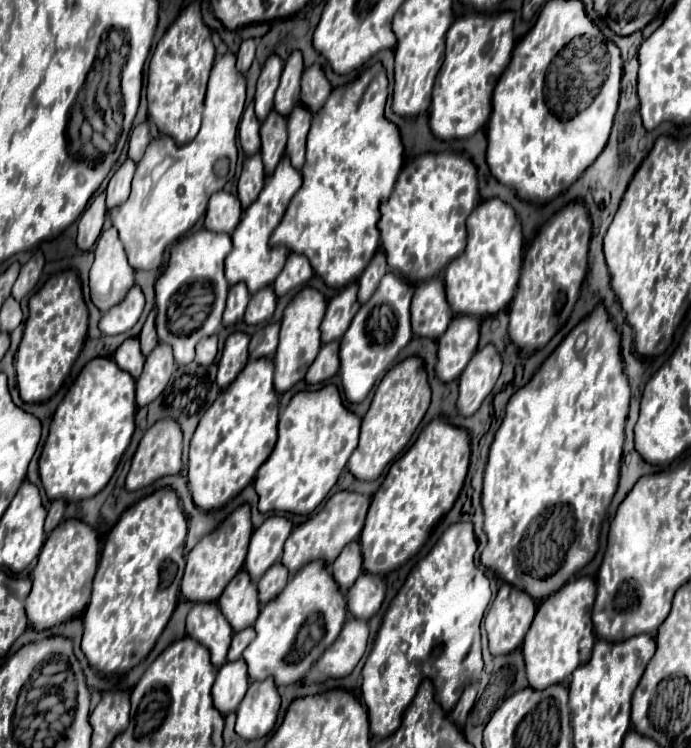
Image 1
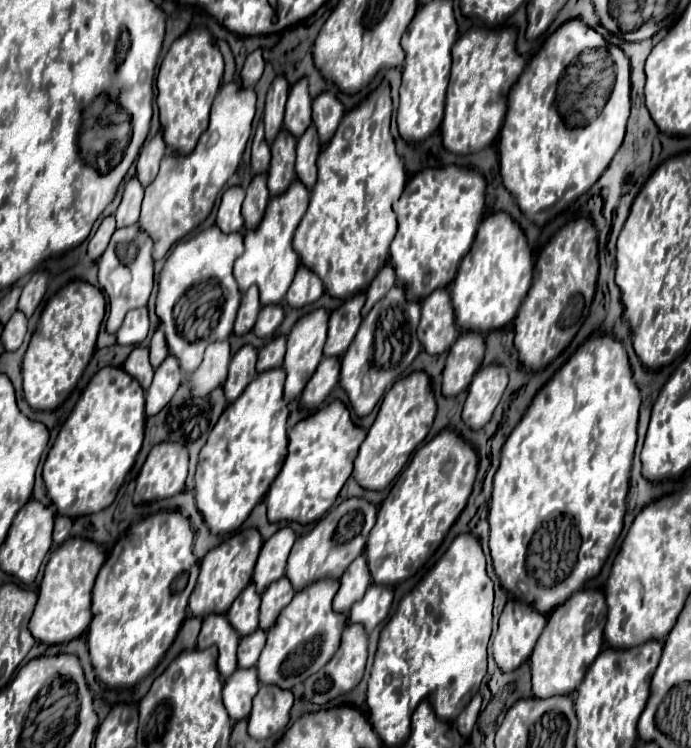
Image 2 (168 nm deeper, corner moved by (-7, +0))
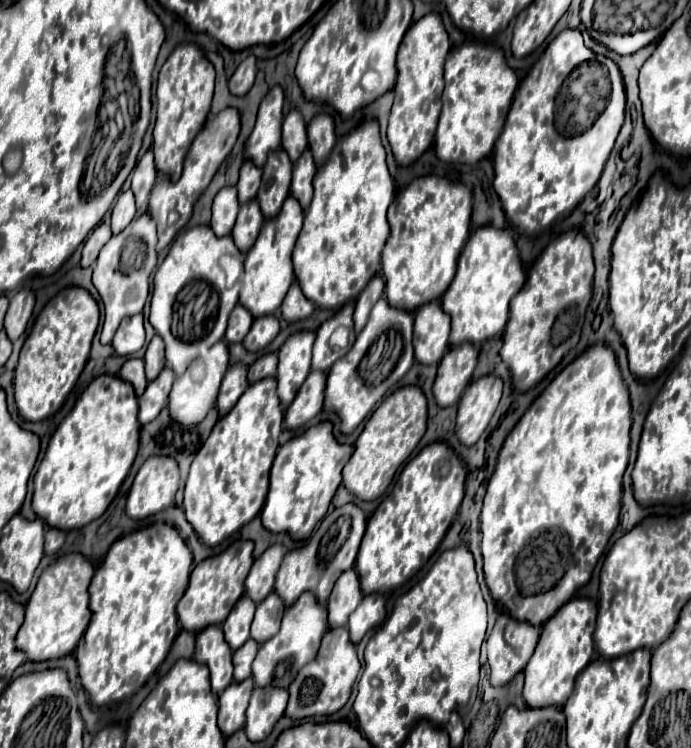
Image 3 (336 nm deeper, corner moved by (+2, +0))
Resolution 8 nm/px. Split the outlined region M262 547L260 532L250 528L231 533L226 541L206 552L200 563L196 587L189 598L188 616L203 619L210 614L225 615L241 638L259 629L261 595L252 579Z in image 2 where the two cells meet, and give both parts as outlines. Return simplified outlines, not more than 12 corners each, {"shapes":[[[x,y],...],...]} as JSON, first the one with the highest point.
{"shapes":[[[260,532],[206,552],[188,616],[225,615],[252,582]],[[253,582],[225,616],[240,637],[259,629],[261,595]]]}

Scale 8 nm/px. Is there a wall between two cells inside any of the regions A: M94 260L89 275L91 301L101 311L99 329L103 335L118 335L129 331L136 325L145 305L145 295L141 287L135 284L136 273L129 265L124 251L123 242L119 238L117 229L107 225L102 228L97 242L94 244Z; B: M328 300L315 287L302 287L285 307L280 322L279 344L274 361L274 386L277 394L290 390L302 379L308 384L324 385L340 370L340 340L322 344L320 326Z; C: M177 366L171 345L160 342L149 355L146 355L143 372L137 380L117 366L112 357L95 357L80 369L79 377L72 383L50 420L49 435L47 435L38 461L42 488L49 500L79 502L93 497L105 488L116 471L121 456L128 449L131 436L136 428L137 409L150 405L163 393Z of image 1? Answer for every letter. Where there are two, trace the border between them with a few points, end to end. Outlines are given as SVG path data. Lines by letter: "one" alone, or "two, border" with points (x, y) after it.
A: two, border (134, 284), (128, 289), (121, 300), (101, 312)
B: two, border (322, 344), (310, 363), (304, 378)
C: two, border (136, 380), (135, 401), (138, 407)

